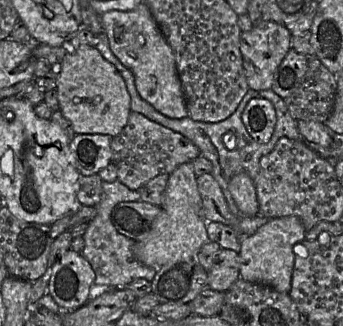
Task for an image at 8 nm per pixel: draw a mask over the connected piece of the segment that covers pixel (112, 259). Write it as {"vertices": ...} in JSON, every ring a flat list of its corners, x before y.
{"vertices":[[119,180,102,181,102,199,96,208,96,215,88,224,83,238,85,246,81,255,89,262,95,273,95,284,106,287,127,288,136,279,146,279,152,283,158,269,146,266,140,262,134,253,135,242,120,234,111,220,113,208,122,202,140,201,138,190,131,190]]}

